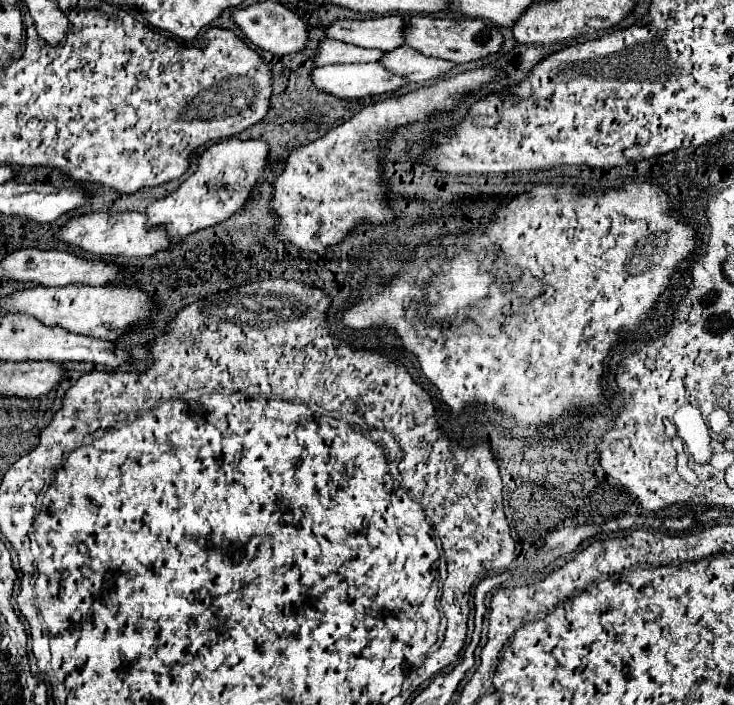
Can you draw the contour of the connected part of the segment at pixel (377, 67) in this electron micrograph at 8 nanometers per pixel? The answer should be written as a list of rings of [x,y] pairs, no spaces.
[[[381,63],[369,65],[327,65],[311,73],[313,85],[341,99],[363,99],[369,95],[393,93],[407,81],[401,75],[389,73]]]

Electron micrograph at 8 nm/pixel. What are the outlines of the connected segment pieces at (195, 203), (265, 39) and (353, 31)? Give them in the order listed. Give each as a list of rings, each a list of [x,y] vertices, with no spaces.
[[[225,139],[213,147],[209,147],[201,159],[197,171],[171,195],[153,201],[147,207],[149,225],[167,225],[167,233],[171,237],[187,237],[195,231],[213,227],[231,215],[235,215],[243,203],[249,199],[253,187],[263,177],[267,159],[269,159],[269,143],[259,139]]]
[[[263,1],[263,3],[255,3],[247,9],[235,9],[233,11],[233,21],[239,25],[239,29],[247,35],[247,39],[263,49],[263,51],[271,51],[275,55],[289,55],[289,53],[297,53],[301,49],[305,49],[307,41],[309,41],[309,27],[307,23],[297,17],[293,11],[289,11],[287,7],[283,7],[277,1]]]
[[[387,15],[387,17],[375,17],[363,21],[345,19],[345,21],[335,21],[327,29],[327,37],[359,47],[373,47],[387,51],[403,45],[405,27],[407,23],[401,15]]]

